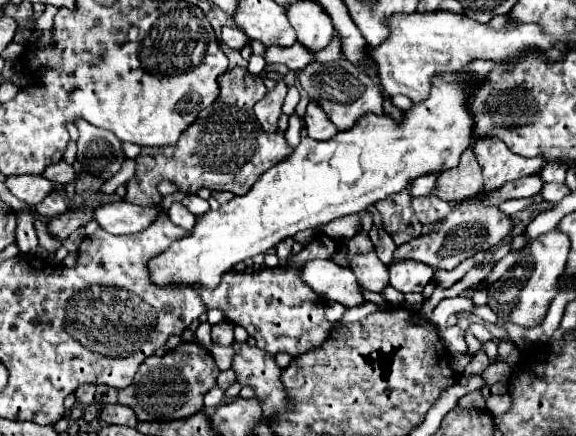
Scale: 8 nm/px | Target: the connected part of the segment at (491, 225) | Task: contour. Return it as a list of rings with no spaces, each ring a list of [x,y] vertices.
[[[474,195],[466,203],[454,207],[452,213],[446,219],[438,221],[432,231],[416,237],[414,241],[408,241],[406,245],[400,245],[394,251],[394,259],[416,259],[434,269],[454,269],[470,255],[500,245],[504,237],[510,235],[512,227],[512,219],[506,213],[502,213],[498,207],[482,205],[480,197]]]

